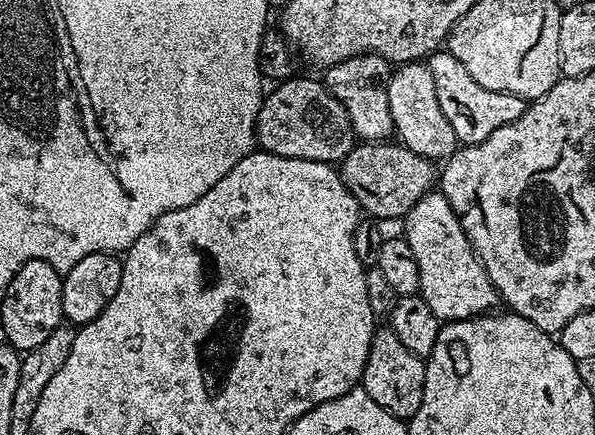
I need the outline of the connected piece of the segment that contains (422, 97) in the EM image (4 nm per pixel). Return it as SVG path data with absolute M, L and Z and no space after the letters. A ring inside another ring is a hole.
M423 61L397 65L388 76L388 95L390 116L394 120L394 134L400 145L418 156L433 160L447 160L456 153L458 143L454 128L450 128L446 115L442 113L442 107L438 105L438 95L428 65Z

